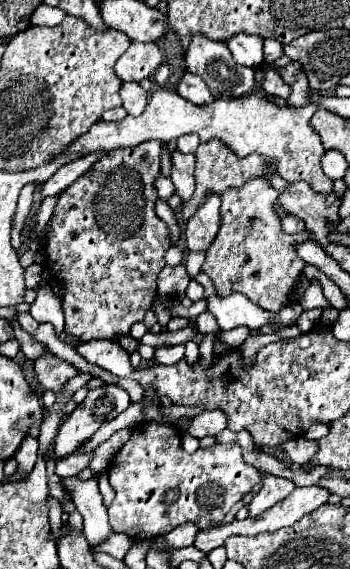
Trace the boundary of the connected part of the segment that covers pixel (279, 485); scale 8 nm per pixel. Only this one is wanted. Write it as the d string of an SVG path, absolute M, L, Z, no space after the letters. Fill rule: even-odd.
M266 474L260 492L254 494L252 502L248 504L248 516L260 516L260 512L268 510L268 506L286 498L294 488L296 488L296 484L290 482L288 478Z

